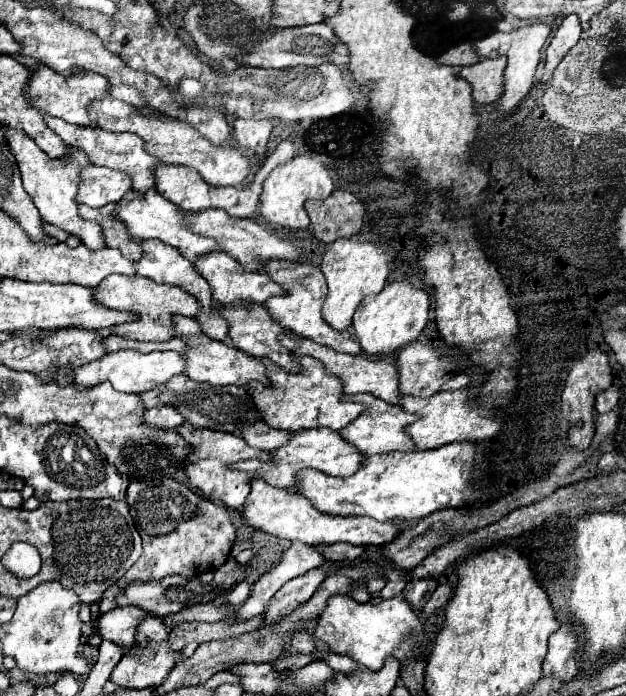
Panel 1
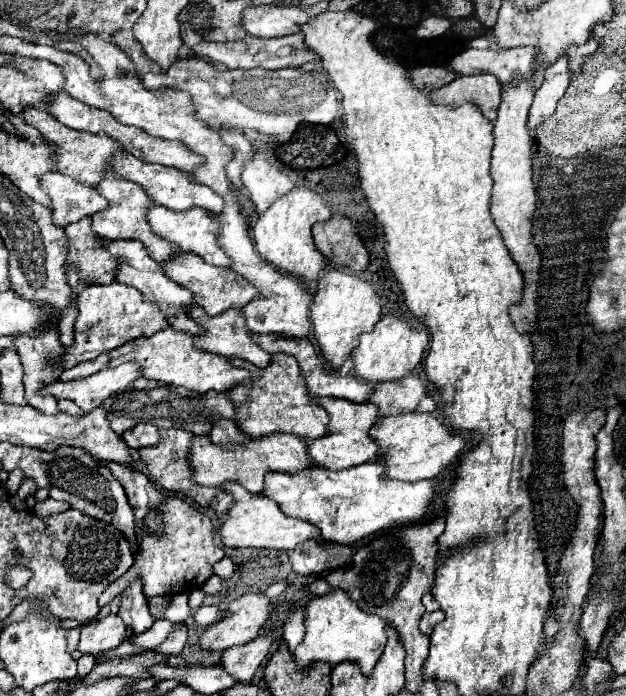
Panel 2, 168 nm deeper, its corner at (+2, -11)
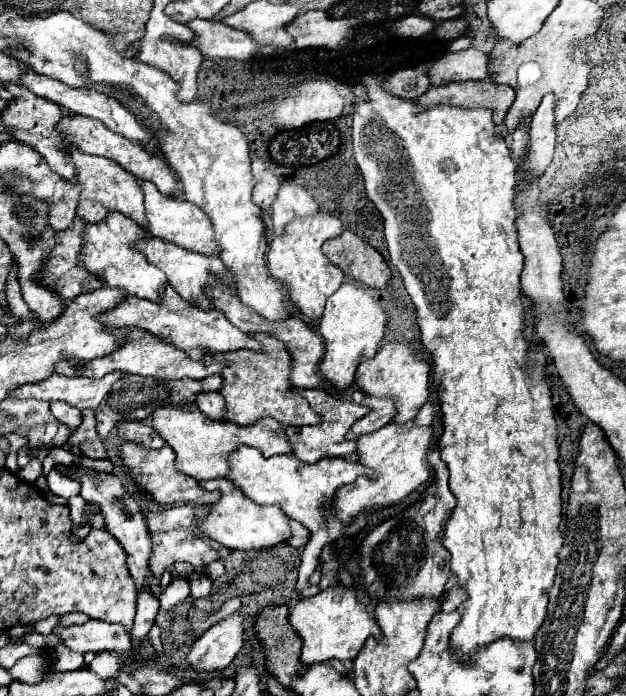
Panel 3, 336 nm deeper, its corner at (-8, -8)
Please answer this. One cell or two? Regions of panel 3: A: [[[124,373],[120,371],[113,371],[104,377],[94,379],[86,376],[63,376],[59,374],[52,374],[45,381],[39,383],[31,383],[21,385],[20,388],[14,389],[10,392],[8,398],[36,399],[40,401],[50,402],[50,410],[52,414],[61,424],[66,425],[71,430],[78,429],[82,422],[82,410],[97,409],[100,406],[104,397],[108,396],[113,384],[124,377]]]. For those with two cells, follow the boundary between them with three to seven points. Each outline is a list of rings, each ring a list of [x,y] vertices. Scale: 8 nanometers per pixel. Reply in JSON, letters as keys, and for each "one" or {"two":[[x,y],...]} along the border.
{"A":{"two":[[50,402],[61,400],[75,407],[80,412]]}}

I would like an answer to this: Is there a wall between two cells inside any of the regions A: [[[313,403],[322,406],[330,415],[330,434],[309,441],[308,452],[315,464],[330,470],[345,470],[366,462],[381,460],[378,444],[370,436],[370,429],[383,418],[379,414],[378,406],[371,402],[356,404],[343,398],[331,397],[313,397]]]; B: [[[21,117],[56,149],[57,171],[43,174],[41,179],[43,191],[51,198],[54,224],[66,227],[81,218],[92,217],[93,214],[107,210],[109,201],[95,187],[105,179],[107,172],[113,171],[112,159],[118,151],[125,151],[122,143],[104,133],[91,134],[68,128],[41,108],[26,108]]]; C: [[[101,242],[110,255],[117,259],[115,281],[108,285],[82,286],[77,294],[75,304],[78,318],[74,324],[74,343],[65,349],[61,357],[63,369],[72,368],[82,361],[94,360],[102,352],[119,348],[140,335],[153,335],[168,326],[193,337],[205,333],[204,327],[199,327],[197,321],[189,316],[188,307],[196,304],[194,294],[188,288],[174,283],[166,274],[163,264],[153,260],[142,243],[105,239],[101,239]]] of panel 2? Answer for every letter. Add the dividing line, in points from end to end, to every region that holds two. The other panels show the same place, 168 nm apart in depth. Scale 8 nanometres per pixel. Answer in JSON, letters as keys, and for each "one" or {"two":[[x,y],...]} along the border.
{"A":"one","B":{"two":[[57,171],[76,179],[94,187]]},"C":{"two":[[114,281],[135,287],[146,299],[152,300],[163,312],[169,325]]}}

